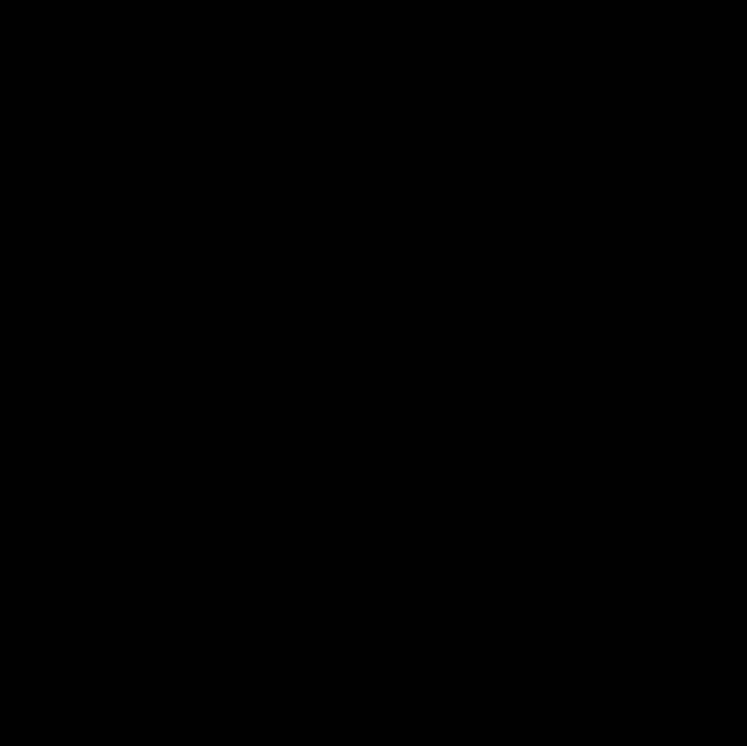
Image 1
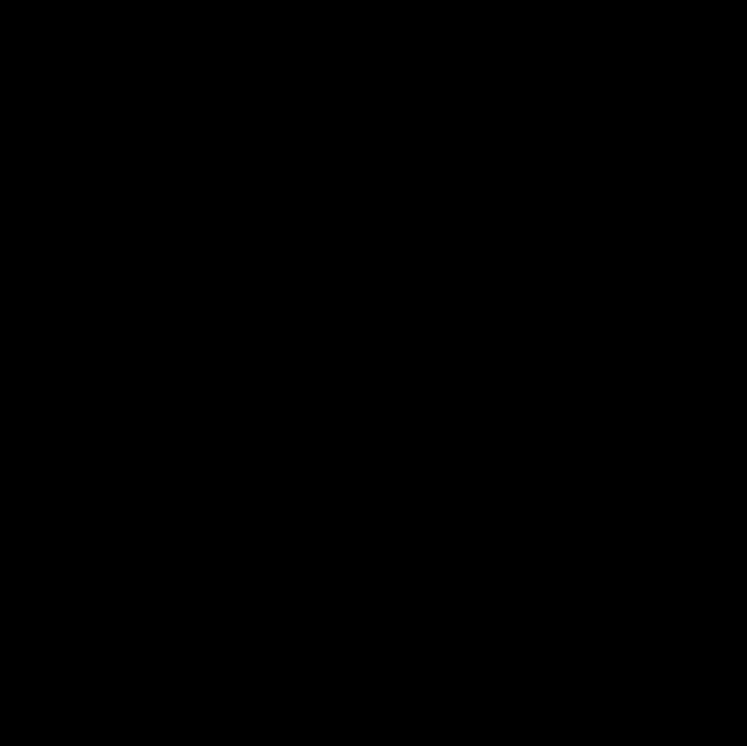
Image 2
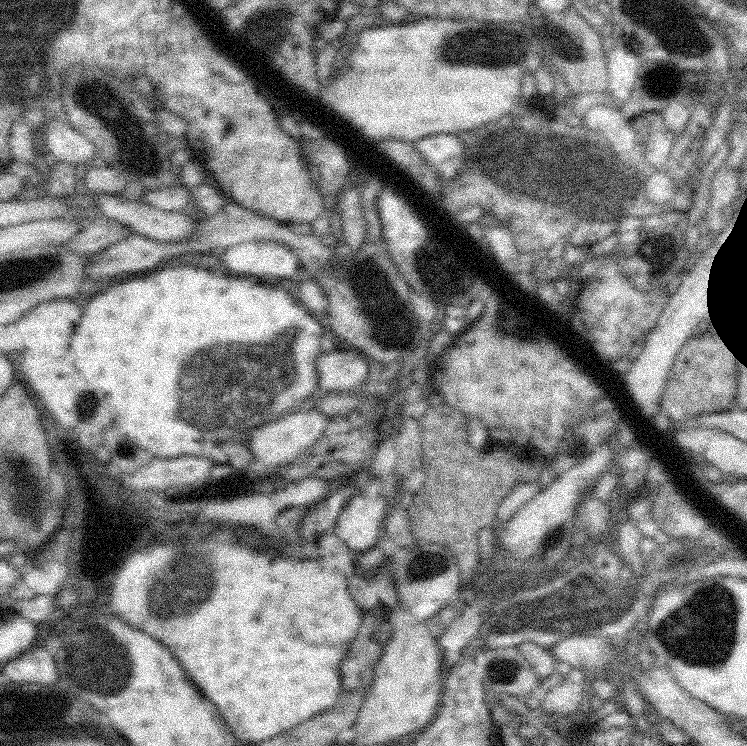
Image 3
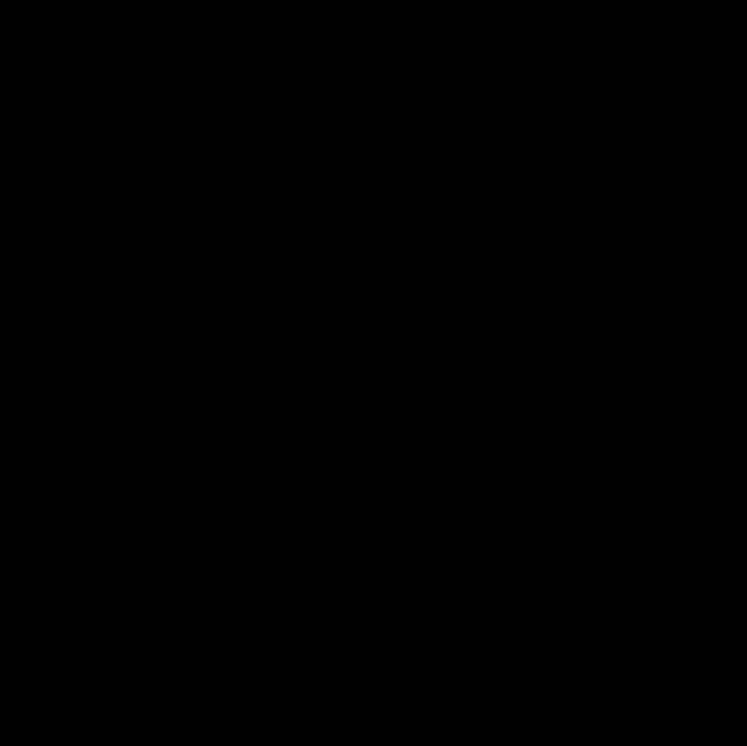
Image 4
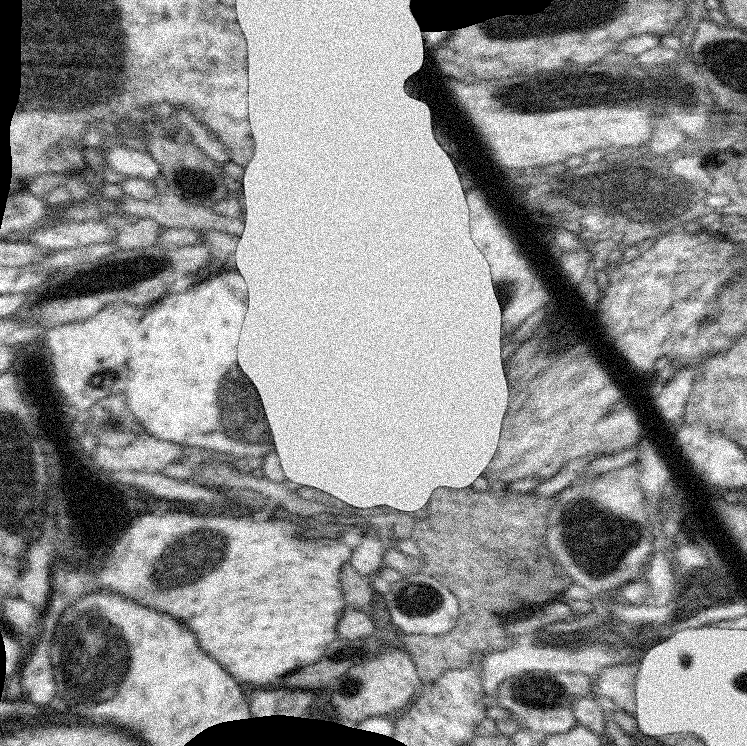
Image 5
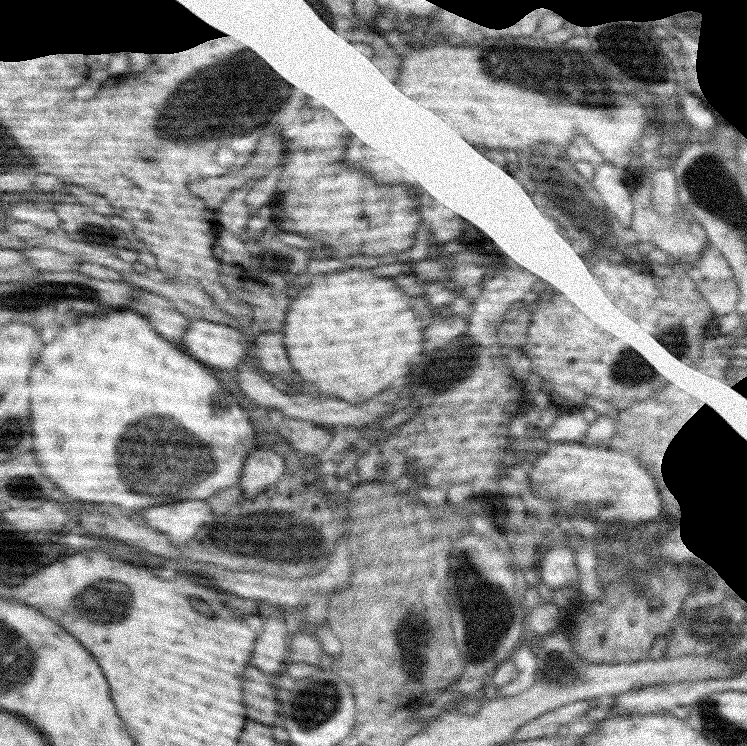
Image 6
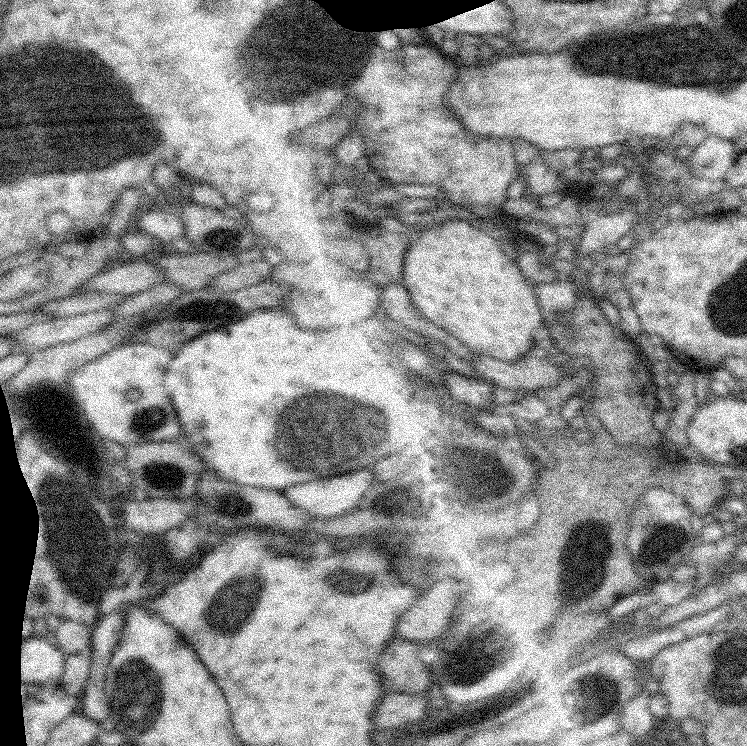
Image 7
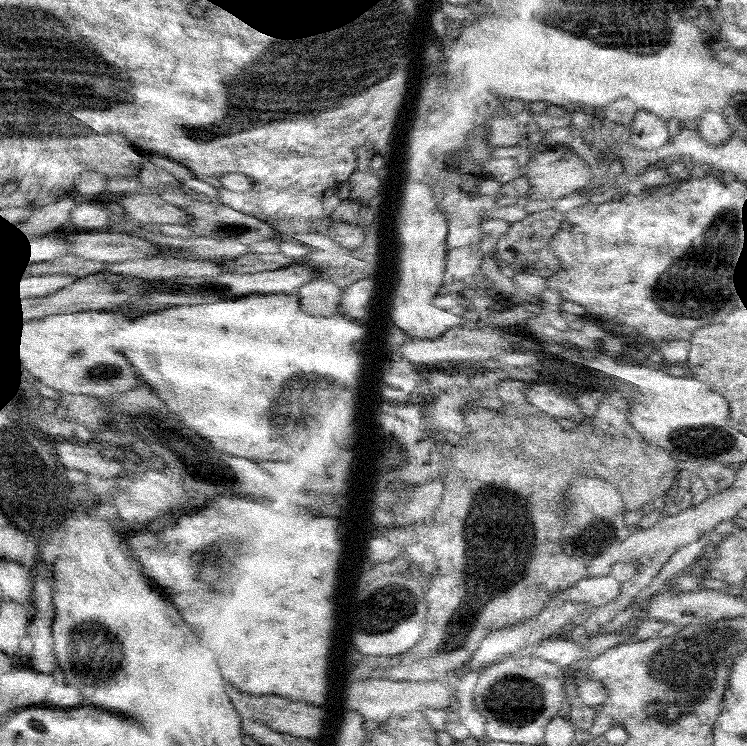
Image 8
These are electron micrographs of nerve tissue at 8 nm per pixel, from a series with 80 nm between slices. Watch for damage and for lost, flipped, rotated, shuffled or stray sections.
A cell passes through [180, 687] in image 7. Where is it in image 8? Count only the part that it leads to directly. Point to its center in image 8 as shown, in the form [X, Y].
[120, 644]

